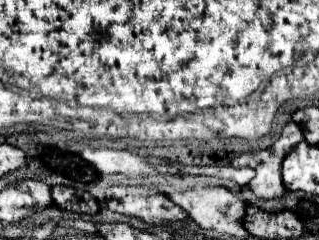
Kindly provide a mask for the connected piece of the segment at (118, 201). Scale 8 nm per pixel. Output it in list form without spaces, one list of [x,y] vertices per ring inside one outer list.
[[[111,185],[107,189],[107,207],[111,211],[123,215],[135,215],[145,219],[147,223],[161,223],[161,221],[179,221],[185,219],[187,213],[179,209],[167,195],[153,193],[153,187],[141,185]]]

